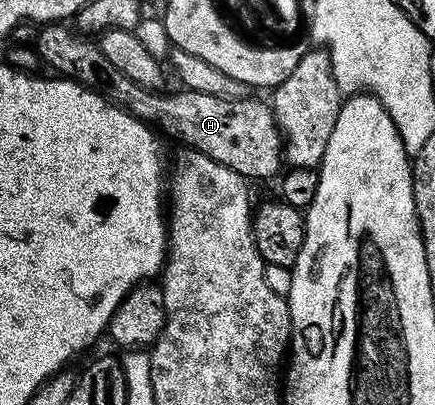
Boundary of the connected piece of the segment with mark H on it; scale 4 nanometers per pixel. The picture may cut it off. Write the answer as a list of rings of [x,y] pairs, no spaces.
[[[66,22],[43,23],[38,28],[37,38],[32,42],[41,63],[46,68],[50,67],[51,73],[78,81],[82,87],[92,89],[105,100],[125,108],[139,120],[157,126],[163,133],[175,132],[186,143],[183,145],[193,151],[203,152],[208,158],[228,166],[228,170],[236,170],[236,174],[246,177],[247,181],[266,180],[269,176],[279,175],[278,167],[284,164],[284,145],[274,119],[274,109],[267,101],[265,104],[262,100],[250,100],[249,95],[222,98],[216,94],[200,94],[189,90],[178,90],[175,96],[158,96],[162,94],[132,82],[132,78],[128,78],[119,68],[112,66],[108,58],[104,58],[93,39],[73,27],[70,29],[68,25]]]

